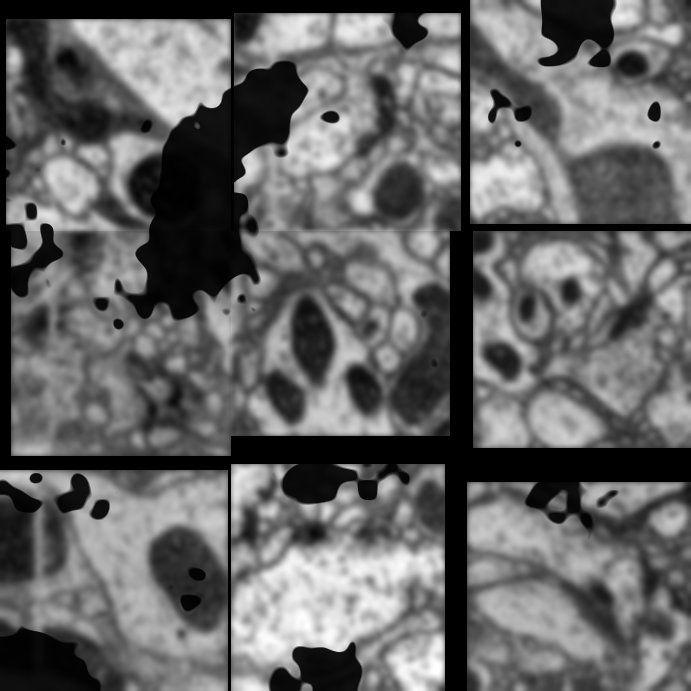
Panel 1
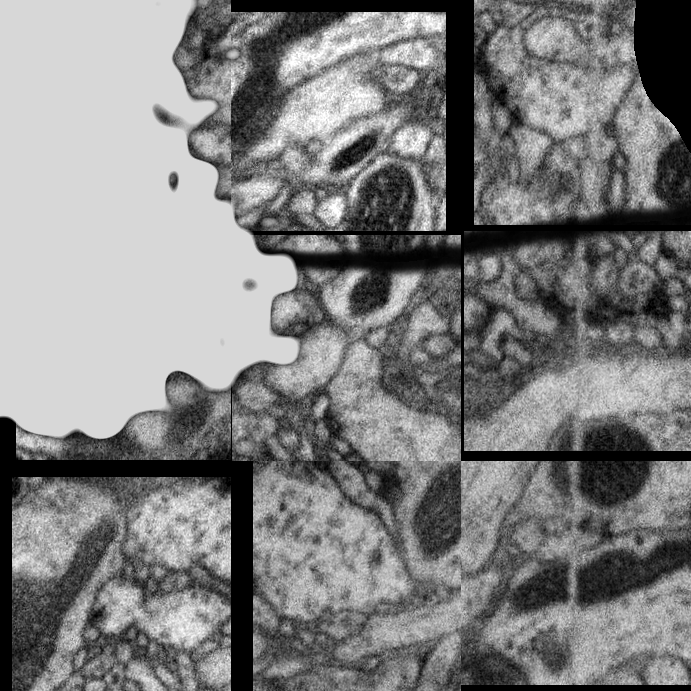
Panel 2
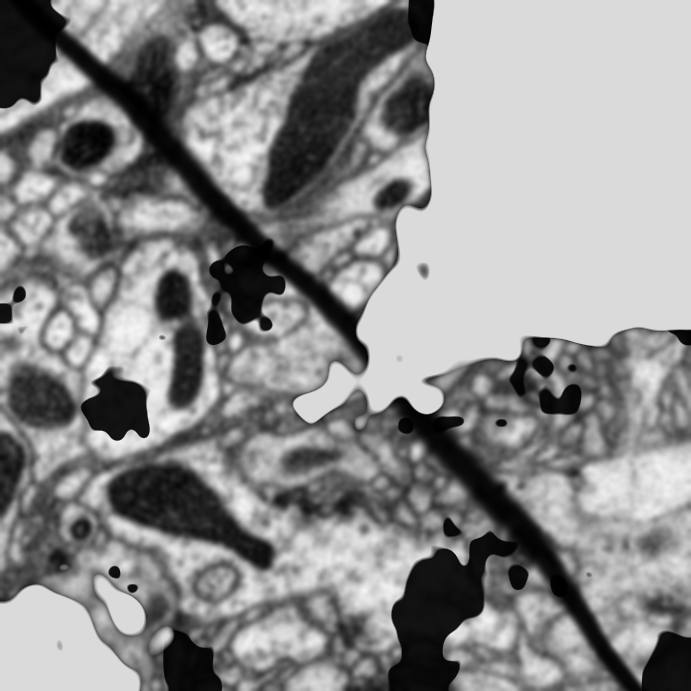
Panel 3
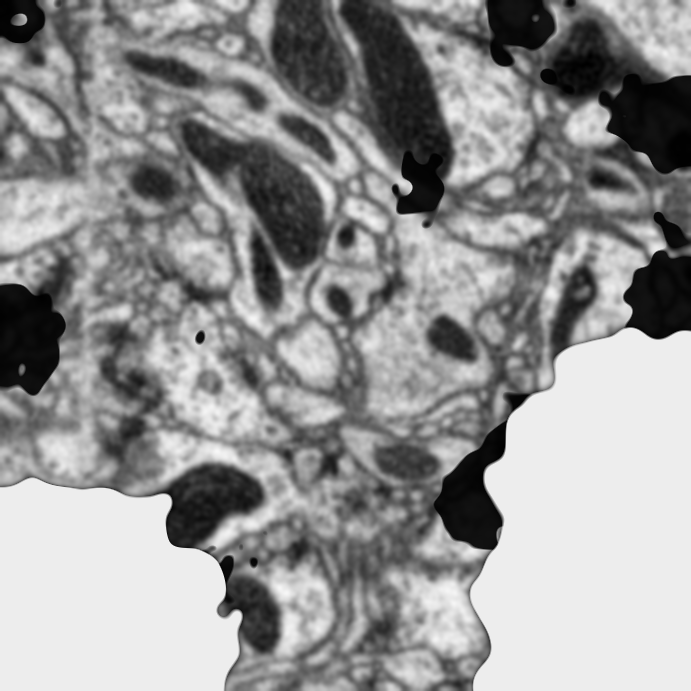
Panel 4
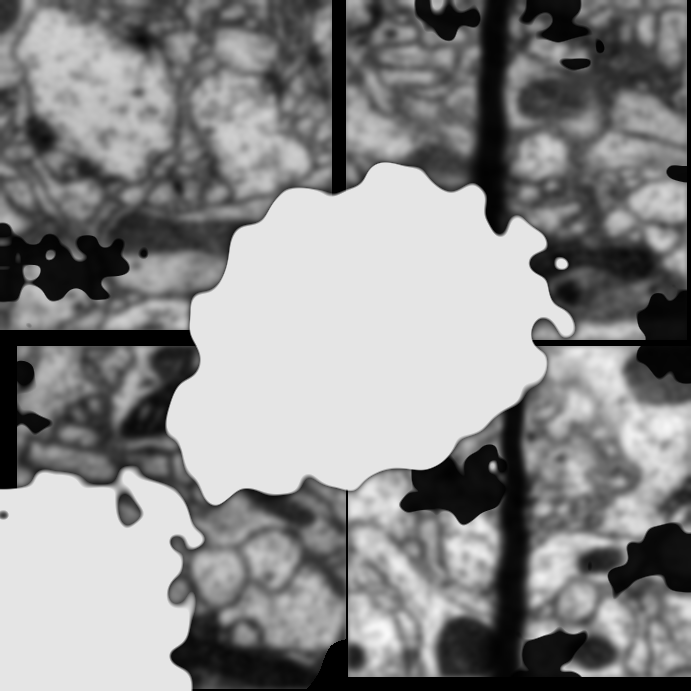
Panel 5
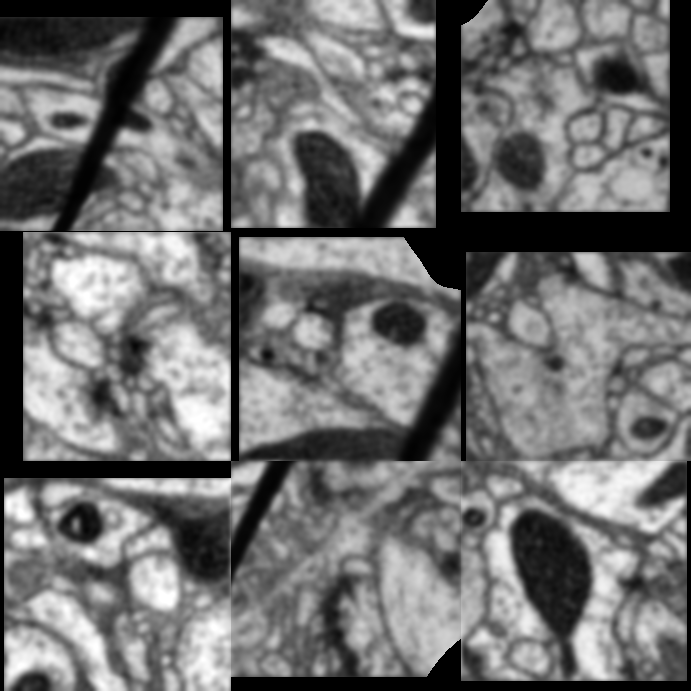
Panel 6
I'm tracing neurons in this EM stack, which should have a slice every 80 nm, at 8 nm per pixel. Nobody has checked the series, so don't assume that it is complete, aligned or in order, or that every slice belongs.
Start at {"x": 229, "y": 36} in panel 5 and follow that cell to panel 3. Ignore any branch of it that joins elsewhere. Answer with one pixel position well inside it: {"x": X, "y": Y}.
{"x": 317, "y": 680}

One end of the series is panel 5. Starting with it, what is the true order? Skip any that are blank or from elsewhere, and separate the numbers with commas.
5, 1, 2, 3, 6, 4

